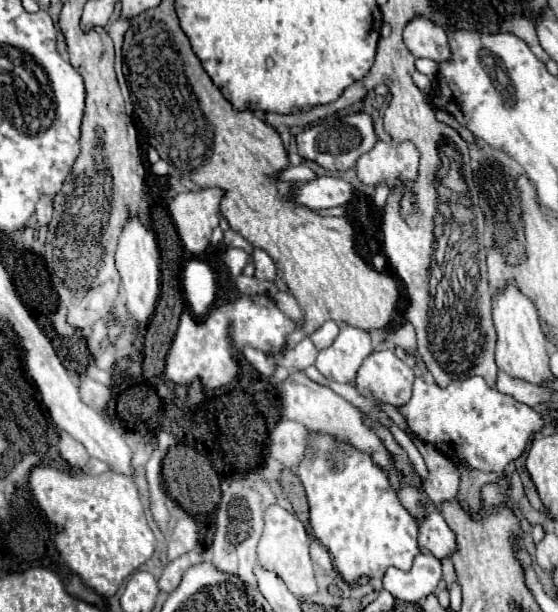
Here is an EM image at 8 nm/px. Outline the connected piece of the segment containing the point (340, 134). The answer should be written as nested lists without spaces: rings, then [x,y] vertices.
[[[364,111],[344,115],[344,117],[338,117],[334,121],[316,123],[316,125],[312,125],[312,127],[308,127],[308,129],[304,129],[296,135],[298,153],[304,159],[314,161],[328,171],[348,171],[348,169],[352,169],[356,165],[358,157],[368,153],[376,143],[378,143],[378,135],[374,131],[372,115],[368,115]]]

